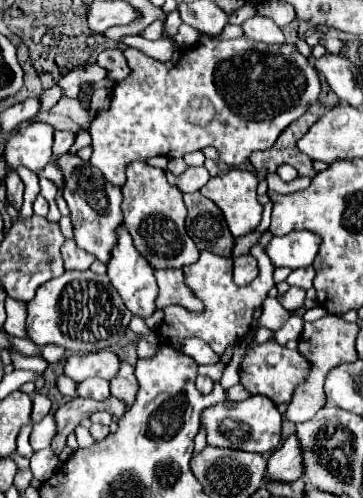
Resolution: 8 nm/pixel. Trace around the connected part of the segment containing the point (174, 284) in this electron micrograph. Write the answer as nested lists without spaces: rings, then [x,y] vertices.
[[[156,268],[154,270],[156,282],[158,282],[158,298],[156,306],[166,308],[170,304],[180,304],[192,312],[202,312],[204,304],[192,296],[192,292],[182,282],[182,270],[176,268]]]

